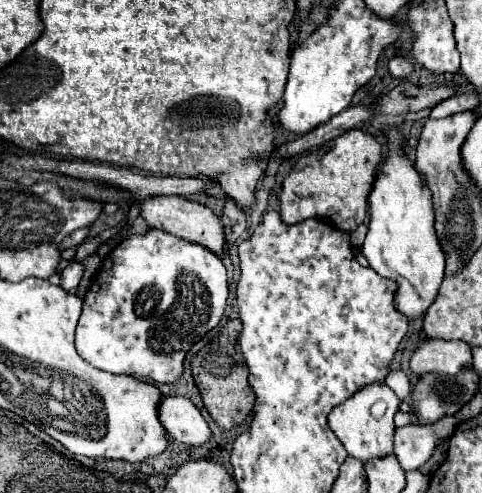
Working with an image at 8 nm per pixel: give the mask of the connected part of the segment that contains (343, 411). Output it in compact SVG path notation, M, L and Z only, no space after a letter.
M372 383L358 389L348 401L336 405L328 415L328 425L340 439L350 457L368 461L374 457L384 457L392 453L394 445L394 413L400 407L396 393L384 383Z

